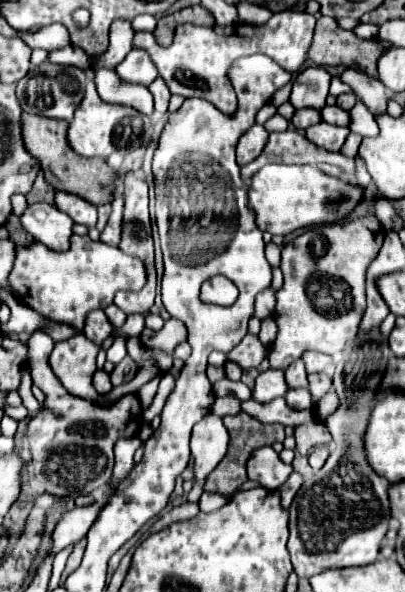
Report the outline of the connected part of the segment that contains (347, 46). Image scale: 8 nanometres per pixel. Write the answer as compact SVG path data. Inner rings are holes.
M319 17L315 27L315 37L307 57L319 65L345 65L353 69L361 69L367 75L377 73L377 57L385 49L375 41L359 41L351 31L339 27L339 23L331 17ZM345 33L345 35L343 35ZM353 39L353 41L345 41Z

